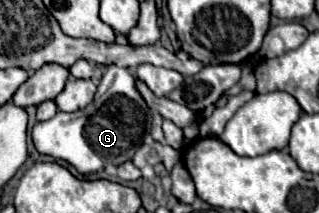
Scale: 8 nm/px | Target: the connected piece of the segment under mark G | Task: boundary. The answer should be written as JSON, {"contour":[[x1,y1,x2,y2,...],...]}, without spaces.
{"contour":[[106,66,94,102,78,112,56,112,54,118,36,122,32,142,40,154,48,154,70,162,80,174,92,174,106,164,122,164,132,160,146,132,146,102,134,86,134,76,126,68]]}

